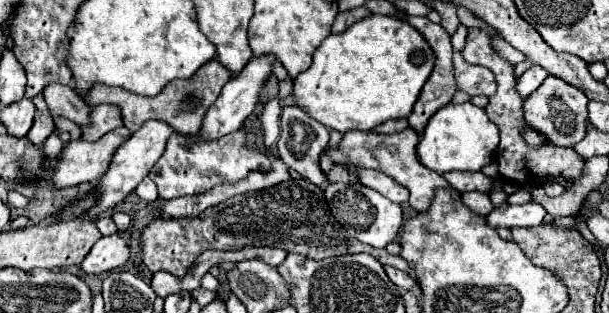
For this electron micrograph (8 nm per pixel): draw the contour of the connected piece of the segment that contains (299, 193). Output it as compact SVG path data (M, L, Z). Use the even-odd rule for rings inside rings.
M291 178L271 188L229 198L213 208L203 210L195 218L155 220L145 228L141 236L143 264L151 272L165 270L173 276L185 276L185 272L193 266L197 256L205 250L239 250L245 246L273 246L289 254L301 254L311 260L369 252L383 264L391 264L399 270L413 274L413 270L403 258L393 256L387 250L365 246L363 242L351 238L347 230L341 228L337 220L333 220L333 216L329 214L323 190L319 186L313 186L305 178Z

